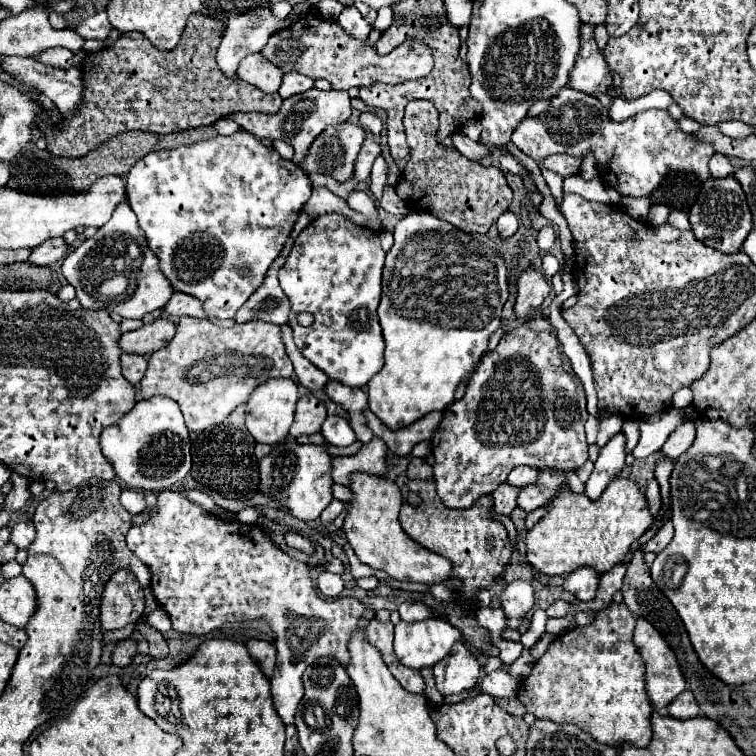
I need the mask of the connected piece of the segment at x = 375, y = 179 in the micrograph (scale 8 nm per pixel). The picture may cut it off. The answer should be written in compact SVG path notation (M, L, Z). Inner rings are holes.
M379 155L373 163L373 171L371 171L371 191L375 195L375 199L381 197L383 187L387 185L387 163L385 159Z

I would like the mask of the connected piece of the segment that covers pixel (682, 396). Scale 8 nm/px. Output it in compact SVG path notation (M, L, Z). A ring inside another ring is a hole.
M689 387L679 389L672 398L672 406L678 409L686 408L691 405L693 401L693 394Z

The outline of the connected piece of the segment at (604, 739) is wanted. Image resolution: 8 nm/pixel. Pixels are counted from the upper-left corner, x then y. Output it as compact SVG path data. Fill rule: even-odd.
M611 601L605 609L597 611L593 621L585 627L575 627L561 637L557 637L547 653L533 665L529 677L525 677L519 685L517 699L527 709L527 713L537 719L549 719L555 723L573 723L583 731L591 733L595 741L605 745L621 745L623 741L635 747L647 747L651 739L651 723L649 717L653 707L645 693L645 665L643 659L633 645L633 629L635 617L625 607L625 603Z

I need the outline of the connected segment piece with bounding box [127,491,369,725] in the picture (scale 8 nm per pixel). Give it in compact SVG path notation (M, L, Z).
M161 491L157 497L157 515L143 523L135 525L127 533L127 547L143 561L151 571L151 591L161 607L167 611L173 629L185 635L205 635L225 621L251 621L263 619L271 625L277 647L277 663L271 677L271 695L277 713L283 723L293 723L295 709L303 699L303 671L319 657L331 655L343 667L349 665L349 639L359 629L359 621L369 609L353 597L323 597L311 581L309 567L301 561L291 559L281 551L271 537L259 525L245 525L239 521L223 521L213 513L205 511L199 503L189 501L181 493Z

